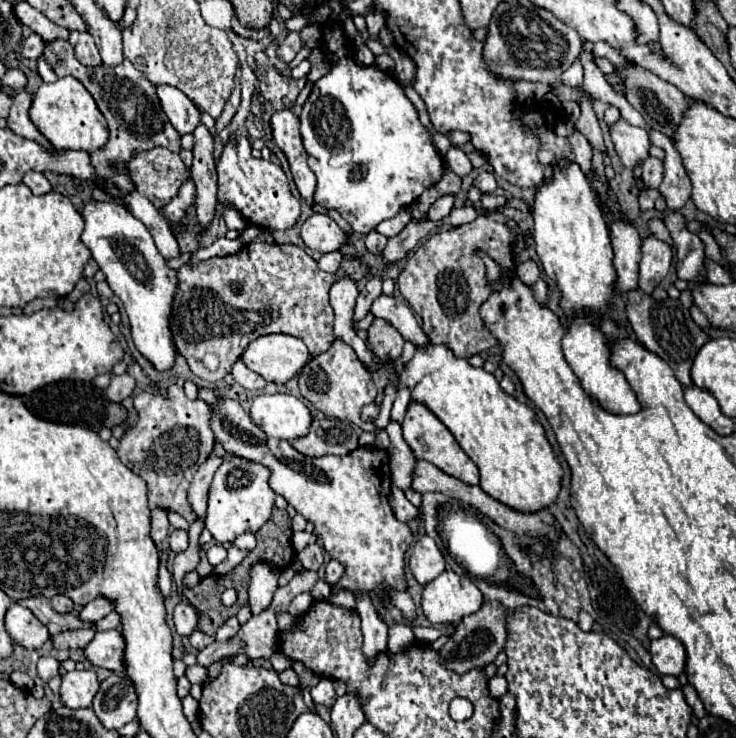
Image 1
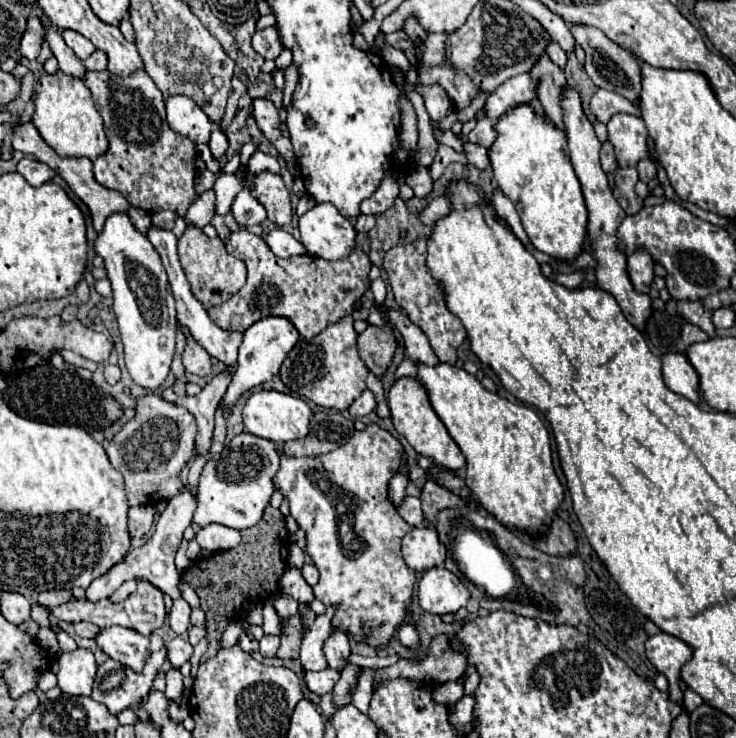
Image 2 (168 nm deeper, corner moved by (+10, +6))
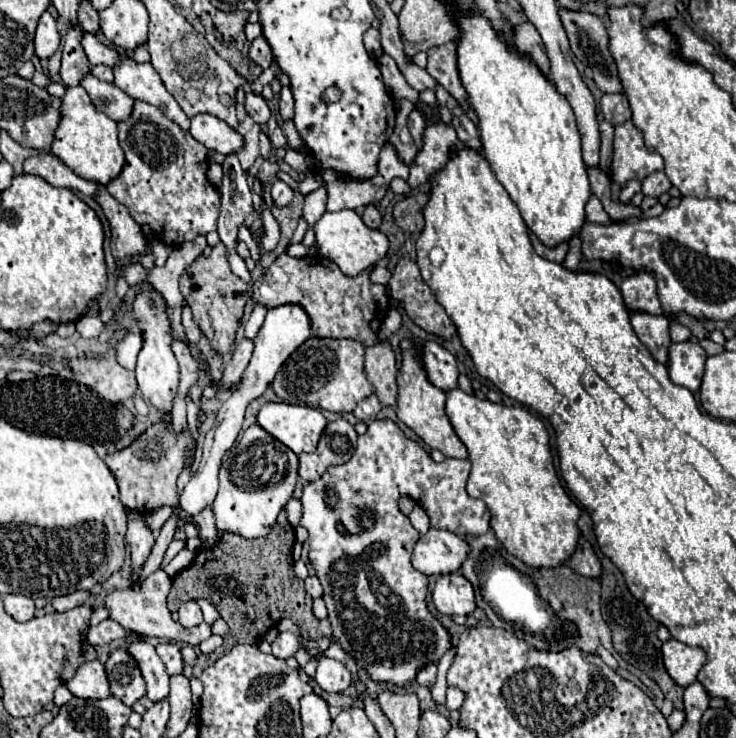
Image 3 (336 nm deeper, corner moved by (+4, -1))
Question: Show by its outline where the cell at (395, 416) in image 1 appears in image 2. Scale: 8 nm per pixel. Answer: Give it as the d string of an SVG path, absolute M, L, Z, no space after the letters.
M390 310L390 312L386 312L386 320L402 334L404 346L406 346L406 356L404 356L402 364L398 366L394 378L416 376L418 364L426 364L426 366L438 366L440 364L438 356L430 348L426 334L416 324L412 324L408 316L402 316L402 312L398 312L398 310Z

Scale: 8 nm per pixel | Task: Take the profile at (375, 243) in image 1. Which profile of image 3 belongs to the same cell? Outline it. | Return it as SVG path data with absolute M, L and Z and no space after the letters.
M368 205L368 207L364 209L364 213L362 213L362 221L364 221L366 227L370 227L370 229L378 229L380 223L382 223L382 217L380 217L380 213L376 211L374 205Z

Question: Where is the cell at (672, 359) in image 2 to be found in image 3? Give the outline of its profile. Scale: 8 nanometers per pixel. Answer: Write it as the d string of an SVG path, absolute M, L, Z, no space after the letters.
M692 341L672 343L668 353L668 373L674 385L686 387L692 393L700 389L702 375L704 375L704 361L706 351Z

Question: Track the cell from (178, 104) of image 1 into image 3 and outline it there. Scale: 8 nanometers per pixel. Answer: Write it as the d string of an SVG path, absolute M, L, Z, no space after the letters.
M198 113L190 119L190 135L208 149L222 155L236 153L242 147L242 135L208 113Z

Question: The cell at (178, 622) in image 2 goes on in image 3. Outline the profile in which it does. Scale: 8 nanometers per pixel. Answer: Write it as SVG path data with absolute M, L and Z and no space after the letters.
M194 601L182 603L182 607L178 609L178 615L180 615L180 625L182 627L194 627L194 625L202 623L202 611Z

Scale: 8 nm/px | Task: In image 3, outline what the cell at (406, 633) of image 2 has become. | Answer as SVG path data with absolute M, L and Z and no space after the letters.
M424 665L424 667L418 671L416 681L418 681L420 685L434 685L434 681L436 681L436 673L438 673L436 665Z

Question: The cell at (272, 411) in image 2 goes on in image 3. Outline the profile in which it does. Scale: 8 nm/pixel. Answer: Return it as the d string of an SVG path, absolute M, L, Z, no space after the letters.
M264 403L258 413L258 425L296 455L316 449L326 423L320 409L304 405Z

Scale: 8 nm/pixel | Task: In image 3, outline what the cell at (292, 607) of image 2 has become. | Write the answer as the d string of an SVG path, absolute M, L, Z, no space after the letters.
M290 631L280 633L280 635L276 637L276 641L272 643L272 655L278 657L278 659L288 659L288 657L292 657L298 649L300 649L300 643L298 643L296 635L290 633Z

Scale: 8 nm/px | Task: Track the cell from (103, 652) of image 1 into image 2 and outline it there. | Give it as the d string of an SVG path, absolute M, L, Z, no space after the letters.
M122 626L104 628L96 636L96 642L110 658L122 662L134 672L142 672L146 660L150 658L148 638L130 628L122 628Z

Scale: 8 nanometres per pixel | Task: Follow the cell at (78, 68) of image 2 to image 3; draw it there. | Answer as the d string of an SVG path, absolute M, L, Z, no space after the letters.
M86 73L86 77L82 77L80 85L86 89L86 93L90 95L96 109L106 113L114 121L122 121L130 115L134 99L130 95L126 95L124 91L120 91L118 87L114 87L112 83L98 81L92 73Z

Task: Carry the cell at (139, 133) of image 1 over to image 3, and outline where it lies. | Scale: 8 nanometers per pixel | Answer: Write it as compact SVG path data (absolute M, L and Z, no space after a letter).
M134 101L132 115L126 121L118 121L118 139L126 153L126 163L106 189L130 209L136 223L150 225L154 233L166 231L166 237L160 239L172 247L216 229L220 197L206 179L208 149L202 143L190 133L182 133L158 107L144 101Z

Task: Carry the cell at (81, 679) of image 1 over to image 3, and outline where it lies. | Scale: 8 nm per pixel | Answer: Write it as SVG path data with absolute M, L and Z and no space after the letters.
M98 659L84 661L76 669L74 677L66 683L66 687L74 697L80 699L106 699L110 695L106 671Z

